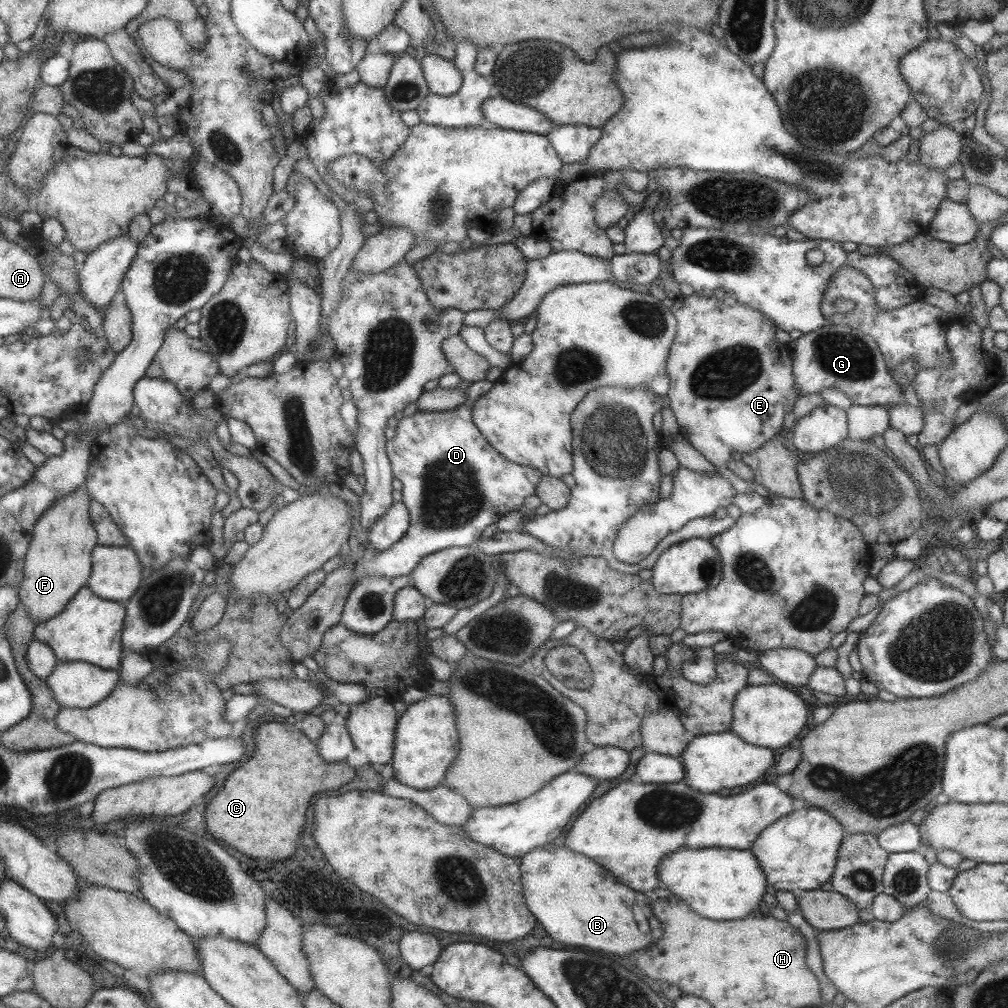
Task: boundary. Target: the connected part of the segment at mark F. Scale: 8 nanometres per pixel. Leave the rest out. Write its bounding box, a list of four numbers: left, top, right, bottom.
[18,487,97,625]

